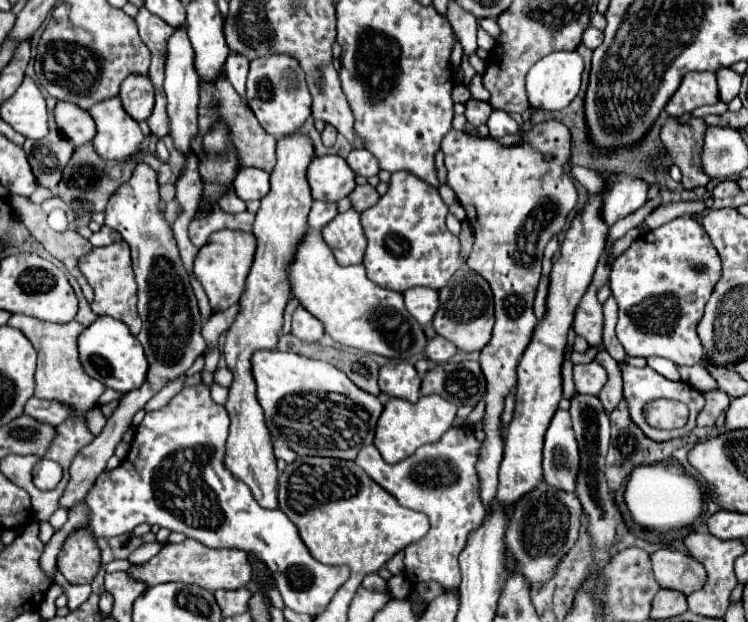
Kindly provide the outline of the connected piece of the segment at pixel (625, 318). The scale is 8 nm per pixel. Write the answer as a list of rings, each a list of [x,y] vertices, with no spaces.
[[[678,217],[640,235],[614,263],[610,289],[618,303],[616,335],[630,357],[666,357],[676,365],[696,365],[704,349],[696,333],[706,301],[720,279],[720,259],[702,225]]]

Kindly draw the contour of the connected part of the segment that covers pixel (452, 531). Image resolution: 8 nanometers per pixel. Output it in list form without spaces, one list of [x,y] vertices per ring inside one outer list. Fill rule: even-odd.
[[[452,427],[438,439],[438,443],[424,445],[394,465],[386,463],[374,445],[368,445],[362,453],[358,453],[358,467],[366,469],[366,473],[390,491],[402,507],[422,511],[430,519],[428,535],[404,549],[406,577],[410,583],[438,581],[444,587],[458,587],[458,555],[466,547],[468,533],[478,529],[478,525],[482,525],[482,517],[486,517],[486,509],[478,497],[478,475],[474,469],[478,449],[480,441],[474,437],[470,427]]]

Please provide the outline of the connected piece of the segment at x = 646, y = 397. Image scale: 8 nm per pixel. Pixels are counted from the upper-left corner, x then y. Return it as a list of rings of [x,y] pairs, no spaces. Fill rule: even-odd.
[[[620,365],[620,371],[622,371],[622,381],[624,381],[624,399],[626,399],[626,403],[628,403],[630,419],[632,419],[632,421],[634,421],[634,423],[636,423],[636,425],[646,433],[646,437],[650,437],[650,439],[654,439],[654,441],[670,441],[670,439],[676,439],[676,437],[684,437],[686,433],[690,433],[690,431],[696,427],[696,415],[698,415],[700,409],[704,407],[704,397],[702,397],[702,393],[700,393],[696,387],[686,385],[686,383],[682,383],[682,381],[668,381],[666,377],[658,375],[658,373],[656,373],[654,369],[650,369],[650,367]],[[658,397],[676,399],[676,401],[682,401],[682,403],[686,403],[686,405],[690,407],[690,419],[688,419],[686,427],[682,427],[682,429],[674,429],[674,431],[656,431],[656,429],[652,429],[652,427],[644,421],[644,413],[642,413],[644,405],[646,405],[648,401],[658,399]]]

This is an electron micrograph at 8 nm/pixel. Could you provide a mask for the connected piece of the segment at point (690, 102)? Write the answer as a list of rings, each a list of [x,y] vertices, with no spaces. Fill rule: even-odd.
[[[710,71],[702,73],[686,73],[682,77],[680,87],[666,103],[664,111],[668,115],[684,115],[702,105],[714,105],[718,101],[718,85],[716,75]]]

